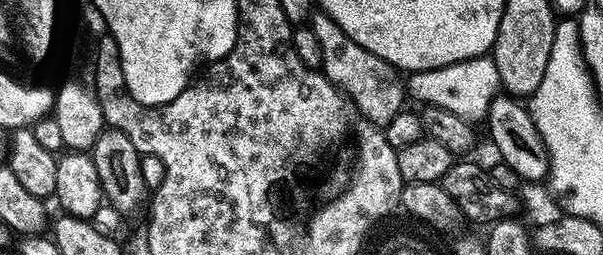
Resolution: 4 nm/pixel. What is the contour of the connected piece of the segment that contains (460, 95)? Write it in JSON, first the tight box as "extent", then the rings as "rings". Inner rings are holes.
{"extent":[405,56,501,123],"rings":[[[484,56],[461,60],[457,64],[449,64],[445,68],[414,71],[406,79],[405,90],[408,95],[421,100],[428,106],[440,106],[453,116],[461,116],[465,122],[478,123],[486,119],[491,105],[500,93],[501,83],[494,57]],[[411,78],[411,79],[410,79]]]}

